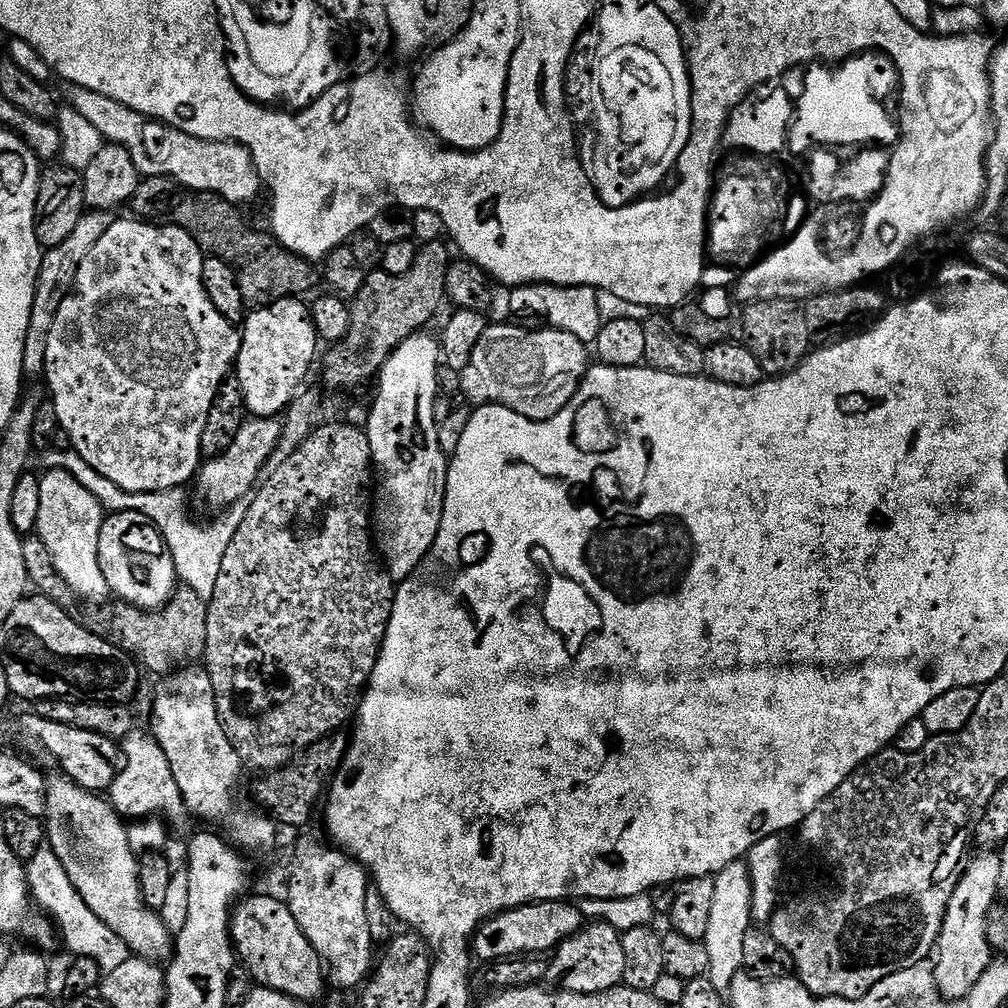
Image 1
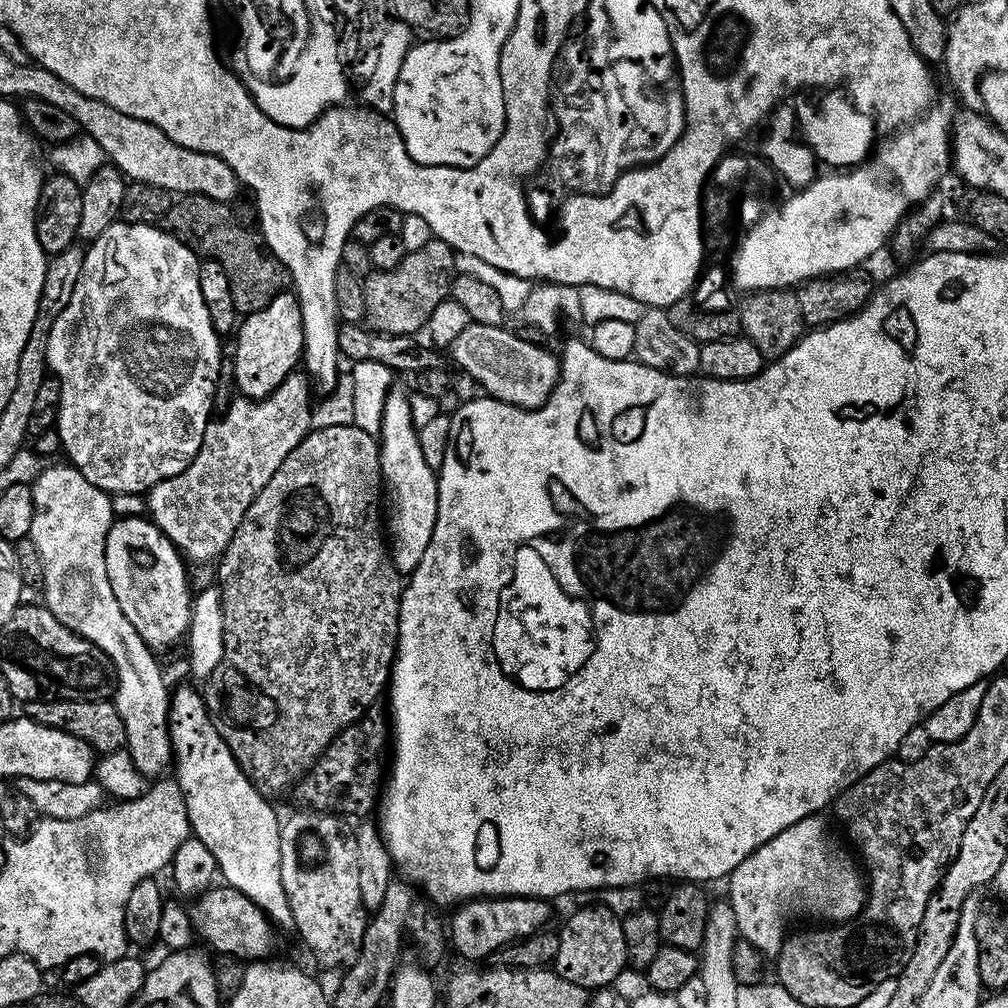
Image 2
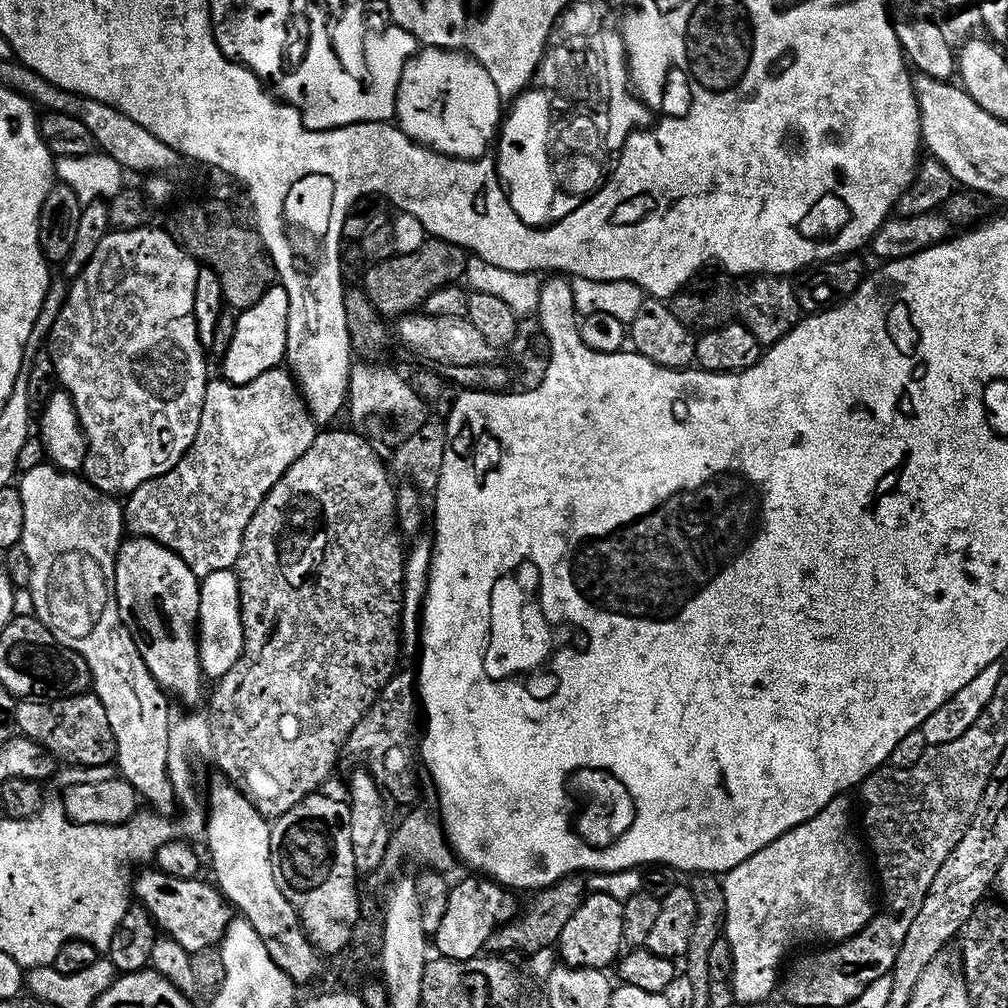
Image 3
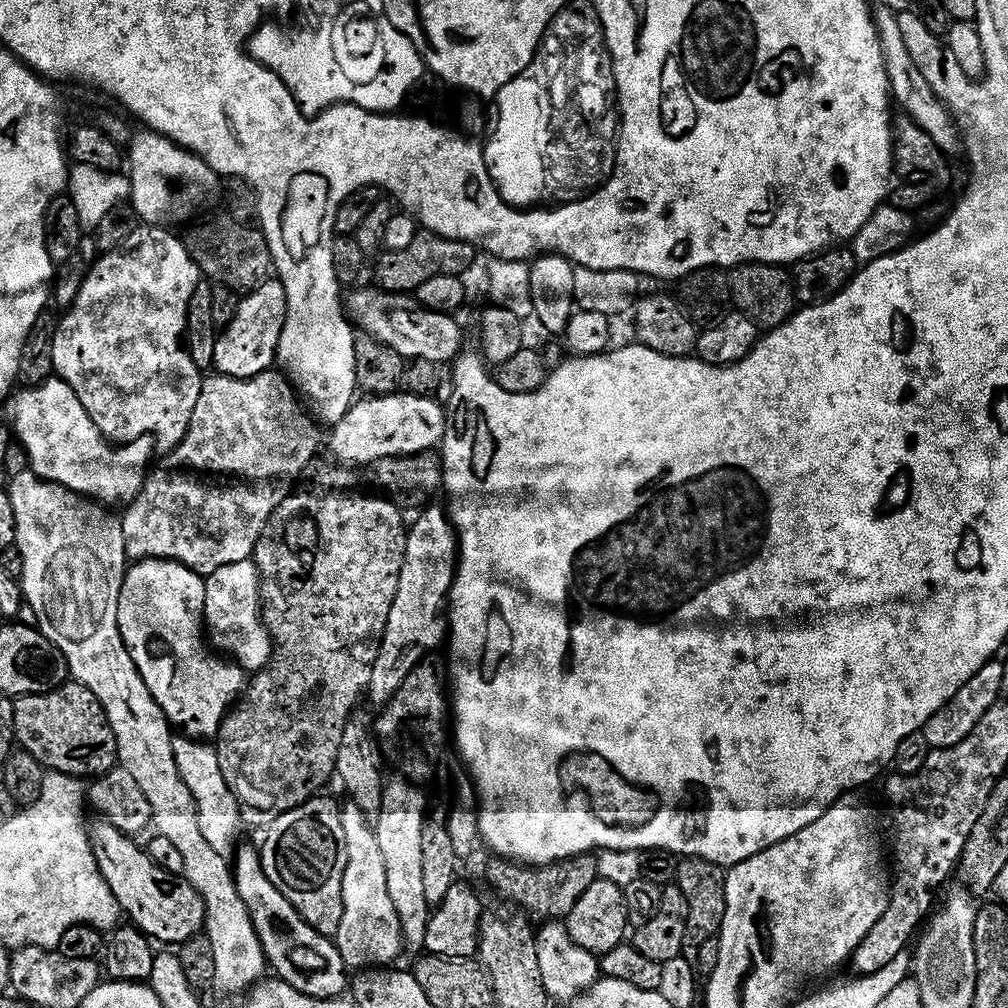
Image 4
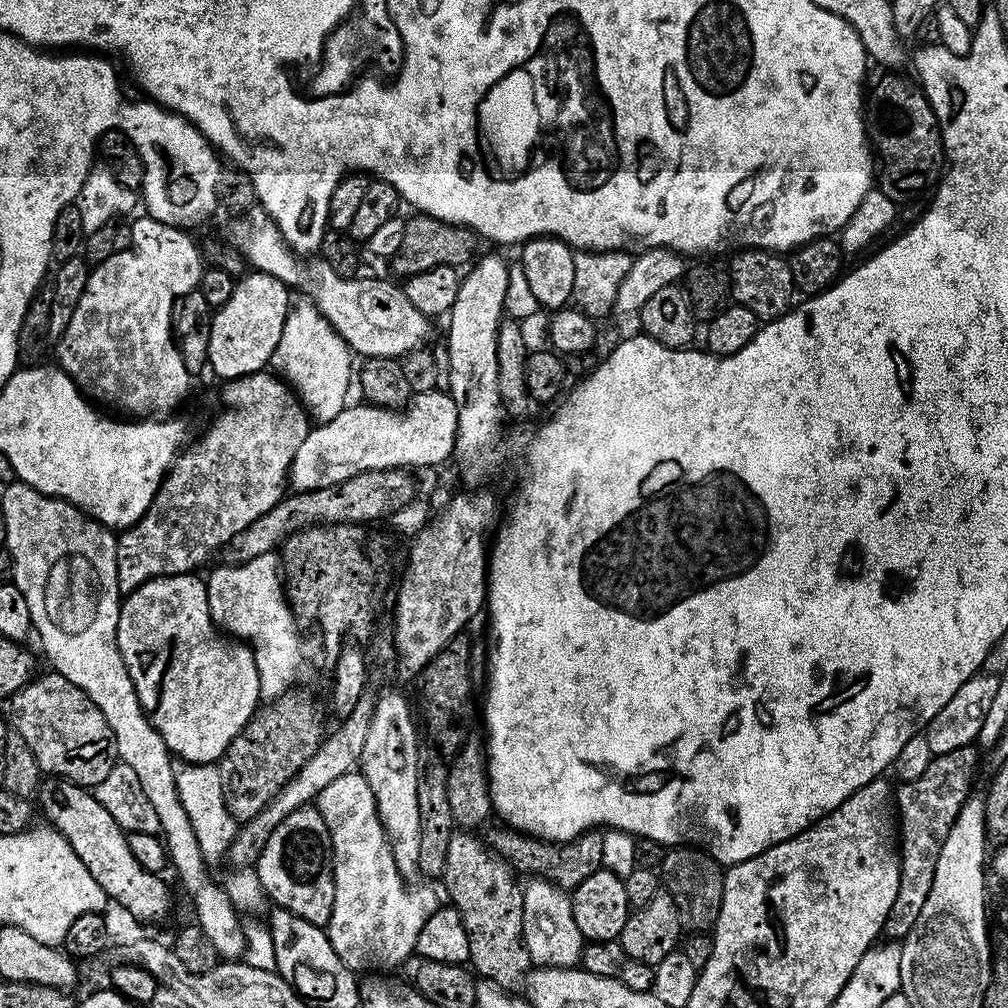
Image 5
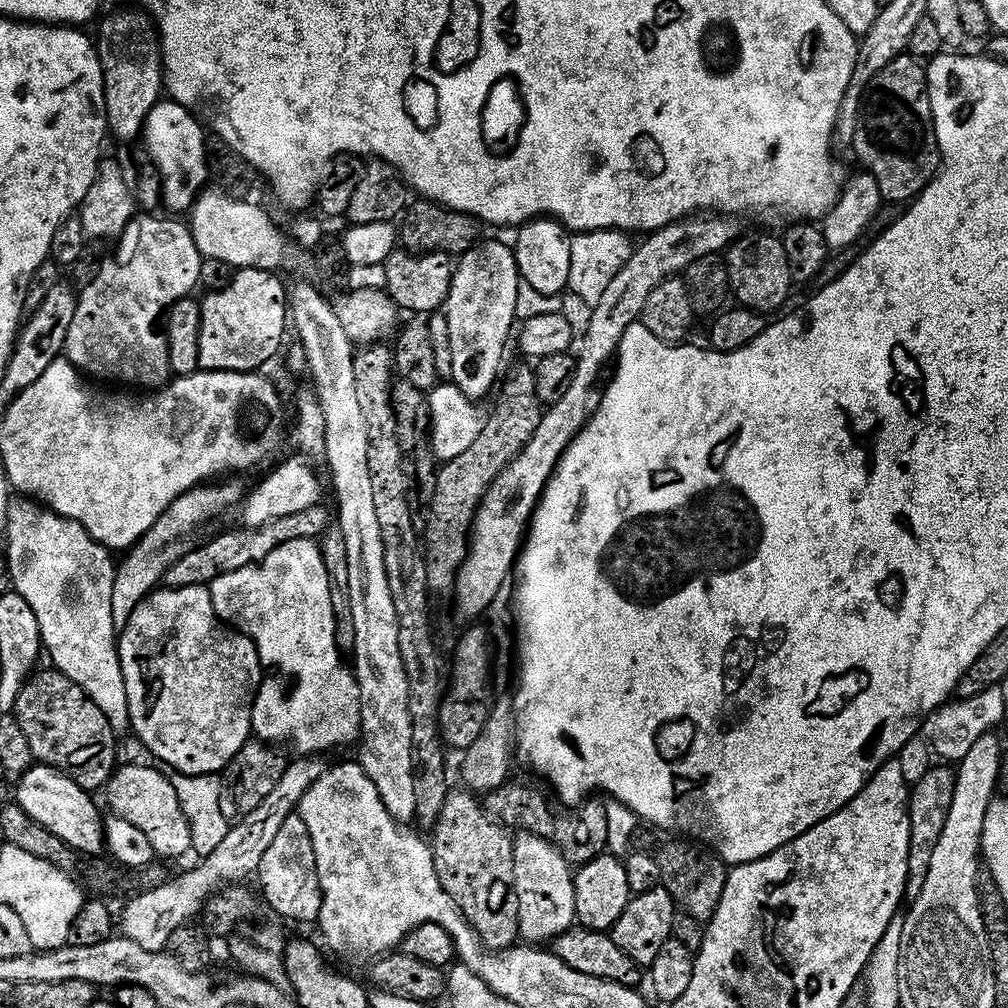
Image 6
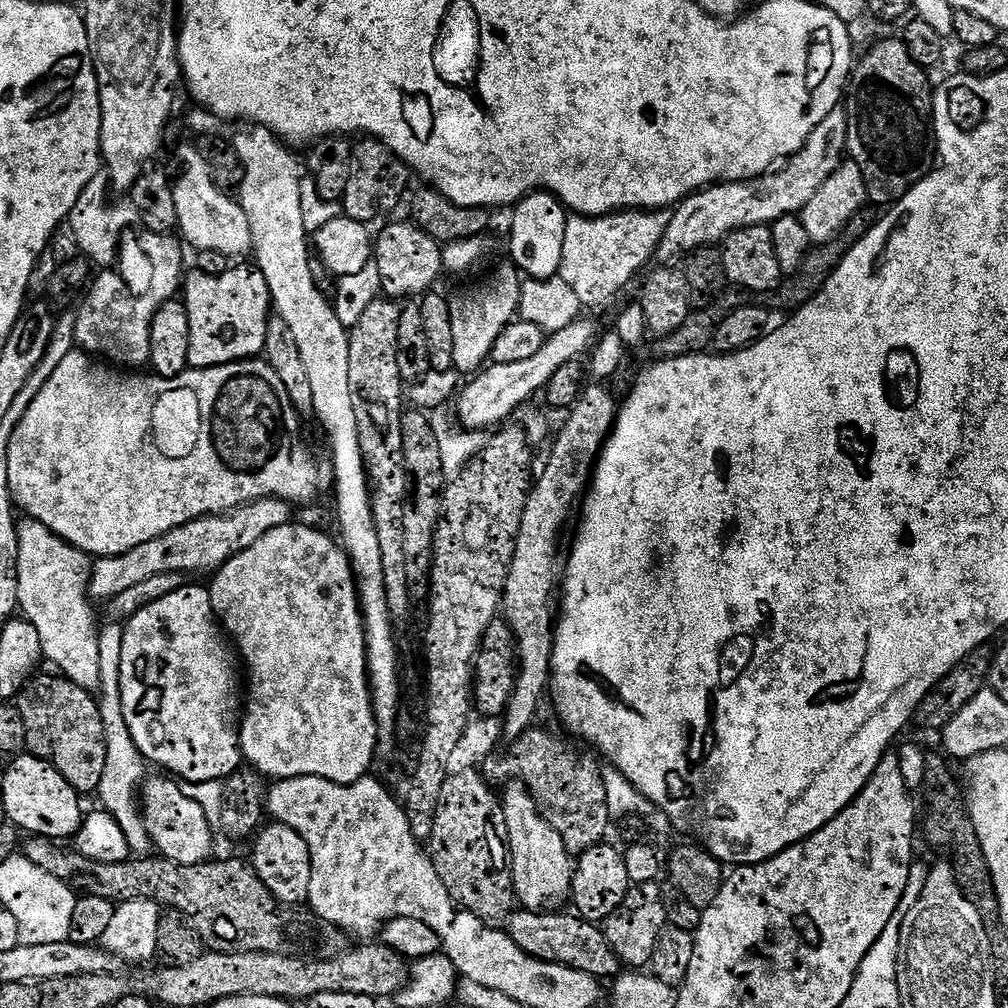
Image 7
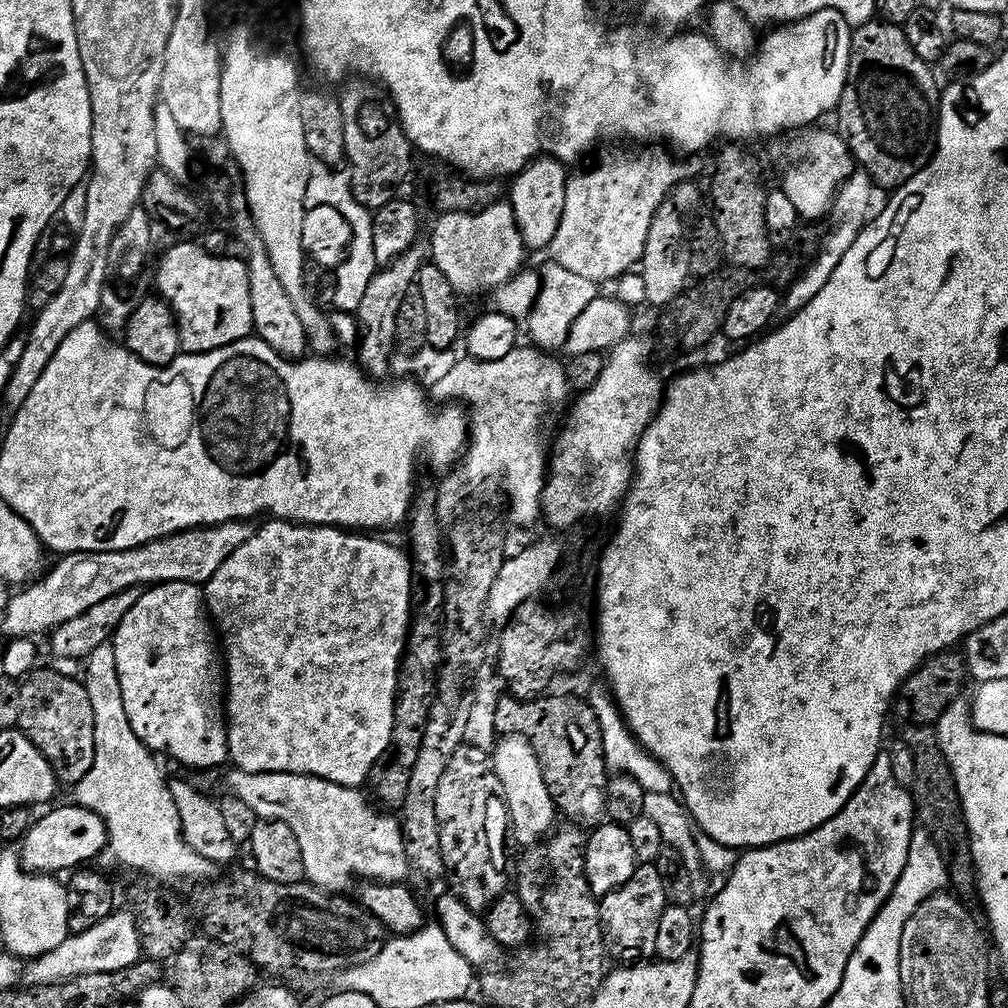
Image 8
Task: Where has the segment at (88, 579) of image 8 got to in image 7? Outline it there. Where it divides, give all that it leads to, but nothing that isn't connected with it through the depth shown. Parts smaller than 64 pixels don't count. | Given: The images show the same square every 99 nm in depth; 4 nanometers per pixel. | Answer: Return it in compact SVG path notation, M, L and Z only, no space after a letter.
M268 496L264 500L241 504L230 512L199 516L198 519L186 522L150 542L142 542L142 546L134 546L134 550L126 554L97 559L93 563L92 578L88 582L91 599L96 602L113 600L118 594L122 594L122 590L130 590L130 586L138 586L138 582L146 582L146 578L154 578L154 574L215 573L229 558L254 546L258 538L270 534L270 530L278 526L289 523L293 519L291 511L293 512L293 509L288 501Z

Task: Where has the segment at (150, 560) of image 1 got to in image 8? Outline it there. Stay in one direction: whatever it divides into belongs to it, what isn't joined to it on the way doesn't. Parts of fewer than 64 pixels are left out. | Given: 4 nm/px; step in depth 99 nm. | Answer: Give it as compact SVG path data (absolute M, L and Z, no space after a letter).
M174 582L173 584L158 584L149 587L140 595L138 602L122 618L114 637L116 650L116 669L122 686L122 702L126 706L126 718L130 718L130 726L134 734L154 754L165 752L172 760L185 764L188 768L220 768L229 763L228 755L228 725L226 723L226 676L222 671L221 661L218 659L218 636L210 623L209 613L206 611L206 592L201 585Z

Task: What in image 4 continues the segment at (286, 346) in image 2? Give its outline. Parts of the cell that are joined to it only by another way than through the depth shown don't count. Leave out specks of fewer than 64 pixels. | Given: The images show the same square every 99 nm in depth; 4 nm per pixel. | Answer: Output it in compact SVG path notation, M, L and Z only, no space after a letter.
M270 278L258 290L243 297L240 309L232 316L228 329L219 333L216 341L215 371L235 380L249 380L269 371L276 364L276 351L282 338L282 330L288 313L286 290L279 279Z

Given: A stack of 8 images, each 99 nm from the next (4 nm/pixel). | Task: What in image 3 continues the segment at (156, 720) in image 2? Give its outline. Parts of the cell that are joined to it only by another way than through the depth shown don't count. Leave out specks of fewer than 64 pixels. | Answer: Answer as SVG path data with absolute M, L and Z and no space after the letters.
M48 462L38 466L37 469L23 473L18 480L18 489L21 494L22 504L25 506L25 528L22 545L26 552L26 557L30 560L30 565L33 566L33 582L30 587L30 594L32 594L32 604L36 607L34 615L37 620L44 623L46 630L50 630L50 634L54 634L54 638L58 638L58 642L62 642L62 646L66 646L70 650L82 654L82 658L86 658L86 662L92 671L94 695L102 702L102 706L106 706L106 718L110 718L110 726L114 730L119 775L123 779L129 780L147 803L148 800L152 803L149 805L155 806L160 810L167 809L167 804L173 803L174 800L172 780L168 769L170 750L173 747L170 740L169 719L167 717L170 700L164 689L161 688L160 683L150 674L146 662L142 662L142 658L138 654L136 639L132 637L130 630L122 622L118 598L116 597L116 559L120 553L120 546L126 539L125 509L122 507L121 501L120 504L116 501L119 499L115 495L99 492L93 484L88 483L83 475L63 472L61 468L55 467Z

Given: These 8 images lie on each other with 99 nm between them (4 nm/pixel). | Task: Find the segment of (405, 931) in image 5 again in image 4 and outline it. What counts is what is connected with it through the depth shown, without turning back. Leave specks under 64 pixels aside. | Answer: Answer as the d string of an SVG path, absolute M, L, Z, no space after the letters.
M353 802L346 803L340 808L340 817L342 818L342 830L346 830L346 878L342 878L342 902L344 909L342 910L342 926L338 926L338 934L334 938L336 949L342 954L344 959L345 969L348 970L367 970L370 968L383 968L385 966L392 966L396 959L400 956L400 951L405 951L406 945L404 943L404 934L400 931L400 919L398 912L394 910L394 902L390 902L390 890L386 886L386 866L382 862L382 850L378 846L378 838L376 837L376 829L370 823L367 816L359 809L358 805Z

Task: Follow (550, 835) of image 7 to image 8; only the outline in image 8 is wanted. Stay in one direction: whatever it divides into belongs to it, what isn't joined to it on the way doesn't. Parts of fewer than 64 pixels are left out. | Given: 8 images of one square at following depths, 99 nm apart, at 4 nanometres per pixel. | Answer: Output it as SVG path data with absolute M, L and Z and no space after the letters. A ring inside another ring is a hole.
M515 734L503 737L493 749L491 764L499 784L502 786L504 800L507 802L510 832L524 848L533 847L543 841L552 831L554 820L558 818L549 788L542 778L541 766L537 755L528 740ZM552 828L552 829L551 829Z

